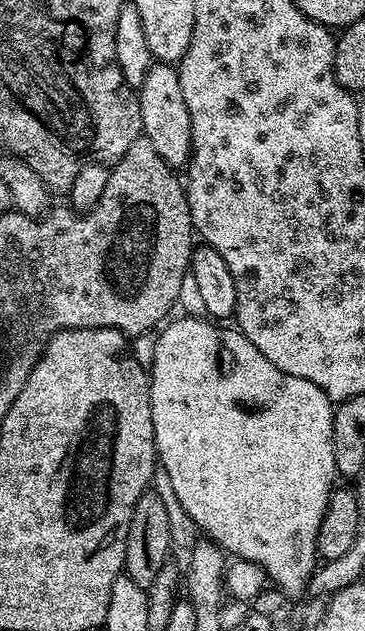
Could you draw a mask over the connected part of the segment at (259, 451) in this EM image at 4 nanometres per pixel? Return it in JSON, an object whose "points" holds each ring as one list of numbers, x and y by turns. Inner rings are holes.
{"points":[[178,316,175,322,167,321,161,327,162,335,154,342,154,359,148,362,150,375,150,407,152,408,152,428,154,429,154,449,157,461,171,480,176,499,183,506,184,512,191,517,195,527,203,530,209,541,221,546,227,555,235,559,260,564,267,579,287,596,302,594,309,584,319,561,318,533,328,508,331,490,335,489,336,471,332,452,332,420,335,403,312,380,300,380,300,376,288,376,280,372,249,342,237,329,221,330,221,325,198,316]]}

